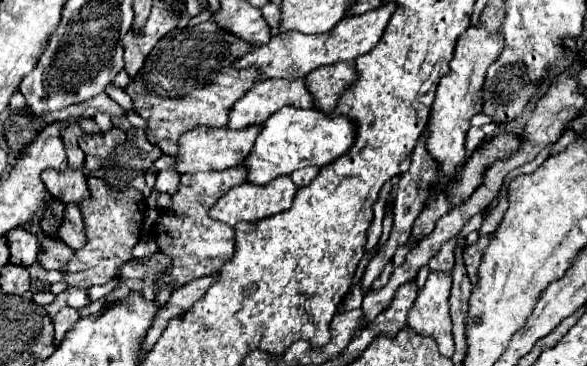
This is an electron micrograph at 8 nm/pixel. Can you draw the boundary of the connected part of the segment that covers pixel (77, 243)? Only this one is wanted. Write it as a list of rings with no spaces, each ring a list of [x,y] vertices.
[[[66,204],[62,226],[58,228],[58,236],[72,248],[82,248],[86,242],[82,218],[80,218],[80,208],[76,204]]]

